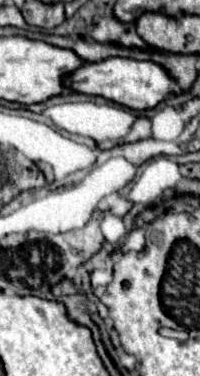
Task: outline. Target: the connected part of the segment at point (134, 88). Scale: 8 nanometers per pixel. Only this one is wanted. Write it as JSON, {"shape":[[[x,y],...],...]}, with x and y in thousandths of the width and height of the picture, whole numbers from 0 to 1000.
{"shape":[[[535,154],[515,165],[445,165],[325,207],[325,229],[345,239],[515,255],[555,271],[585,271],[585,277],[635,282],[685,298],[755,293],[825,261],[855,261],[865,223],[875,223],[875,213],[815,176],[795,176],[755,160],[665,160],[665,154]]]}

